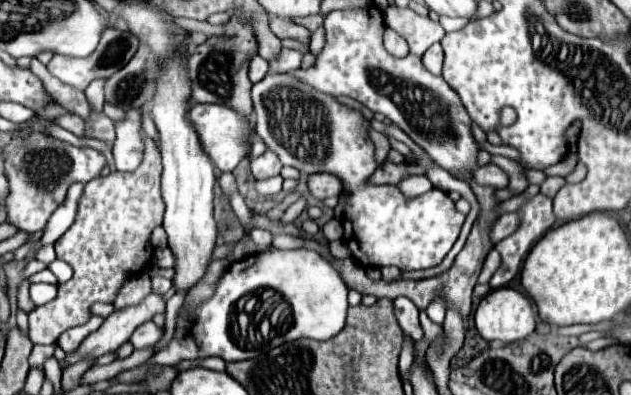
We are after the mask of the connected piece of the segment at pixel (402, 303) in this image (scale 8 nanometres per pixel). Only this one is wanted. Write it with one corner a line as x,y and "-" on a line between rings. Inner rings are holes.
396,297
394,307
396,307
396,319
404,329
404,333
410,335
414,341
422,341
424,331
418,321
418,307
408,297

